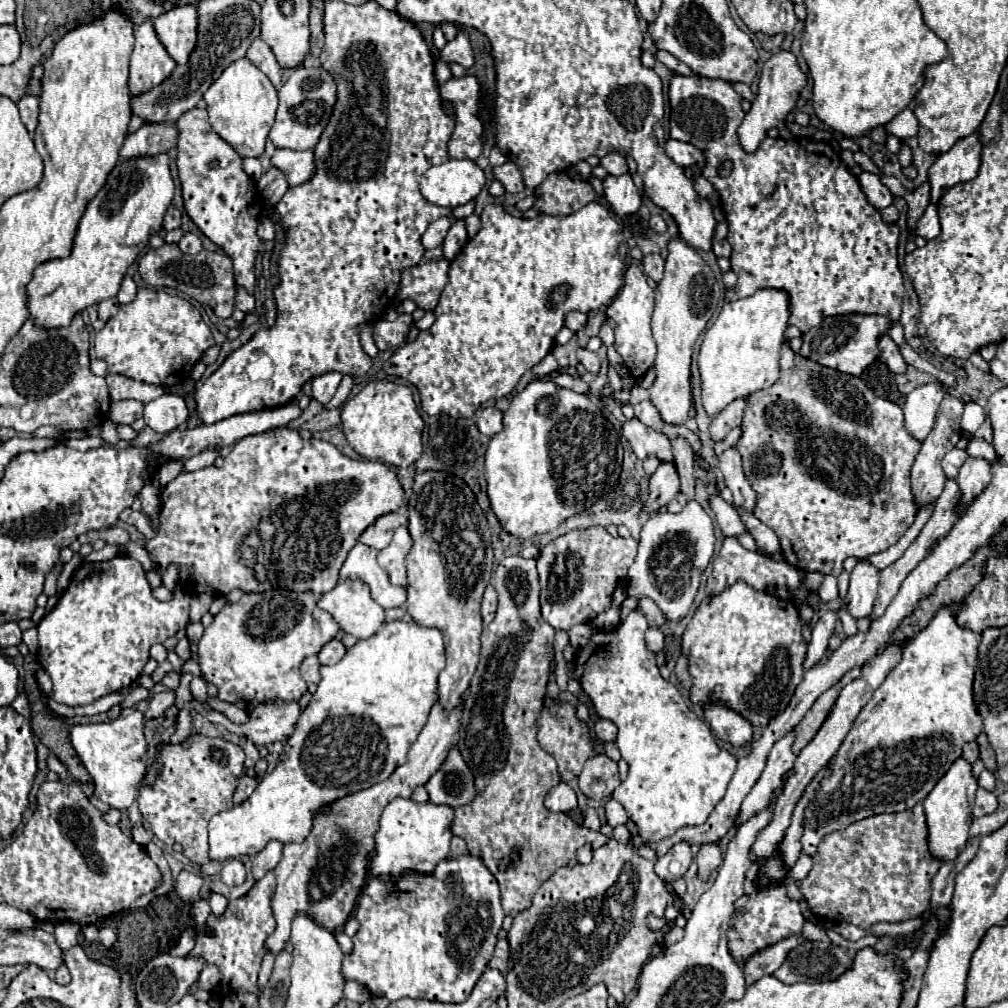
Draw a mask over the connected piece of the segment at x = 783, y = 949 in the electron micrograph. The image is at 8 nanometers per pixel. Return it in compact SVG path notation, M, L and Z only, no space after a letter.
M789 936L789 940L781 940L781 944L773 944L773 948L765 948L765 952L757 952L757 956L753 956L753 960L749 960L749 964L745 964L743 968L745 982L753 984L763 976L773 974L785 962L787 954L803 942L805 942L803 936Z

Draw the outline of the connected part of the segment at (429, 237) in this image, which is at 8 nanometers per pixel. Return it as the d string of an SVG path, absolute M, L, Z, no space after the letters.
M439 218L435 222L429 224L429 228L425 230L423 234L423 246L425 248L435 248L435 246L441 246L447 230L455 224L455 218Z

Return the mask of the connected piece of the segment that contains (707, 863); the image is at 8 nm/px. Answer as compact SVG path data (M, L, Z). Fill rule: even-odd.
M703 844L697 852L697 874L701 880L709 880L711 872L723 864L723 852L719 844Z

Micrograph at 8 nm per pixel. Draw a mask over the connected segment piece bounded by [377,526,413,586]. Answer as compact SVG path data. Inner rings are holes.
M407 526L397 528L391 544L379 552L379 564L381 568L387 570L389 578L393 584L405 586L407 584L407 574L405 574L405 558L413 548L413 538L407 530Z

